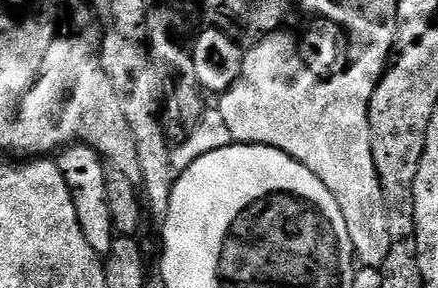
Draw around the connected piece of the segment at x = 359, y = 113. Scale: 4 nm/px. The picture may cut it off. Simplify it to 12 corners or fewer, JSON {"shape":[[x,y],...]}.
{"shape":[[298,41],[242,55],[219,109],[332,194],[362,269],[391,237],[369,103],[386,65],[315,82]]}

